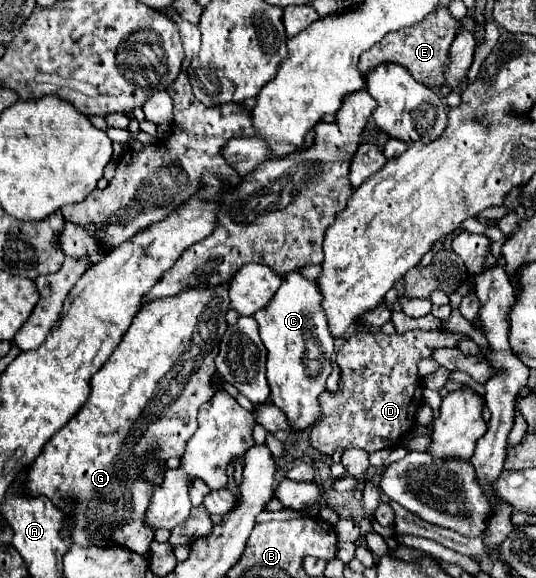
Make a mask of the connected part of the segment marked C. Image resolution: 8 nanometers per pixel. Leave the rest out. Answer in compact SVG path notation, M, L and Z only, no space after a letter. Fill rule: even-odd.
M294 270L284 276L272 302L254 314L260 338L268 352L266 380L270 386L270 400L284 412L294 436L308 432L318 424L322 414L318 396L326 390L326 378L332 372L330 356L334 352L334 338L328 334L326 316L320 302L322 296L316 282L302 278Z

